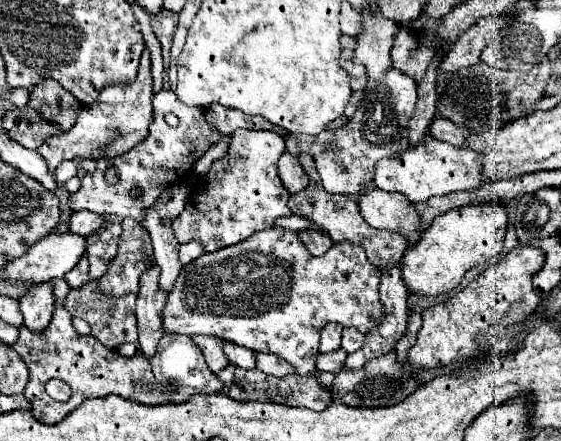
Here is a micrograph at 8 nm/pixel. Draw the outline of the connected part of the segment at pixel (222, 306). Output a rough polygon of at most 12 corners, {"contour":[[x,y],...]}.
{"contour":[[268,228],[186,264],[168,334],[314,374],[320,330],[382,322],[360,244]]}

